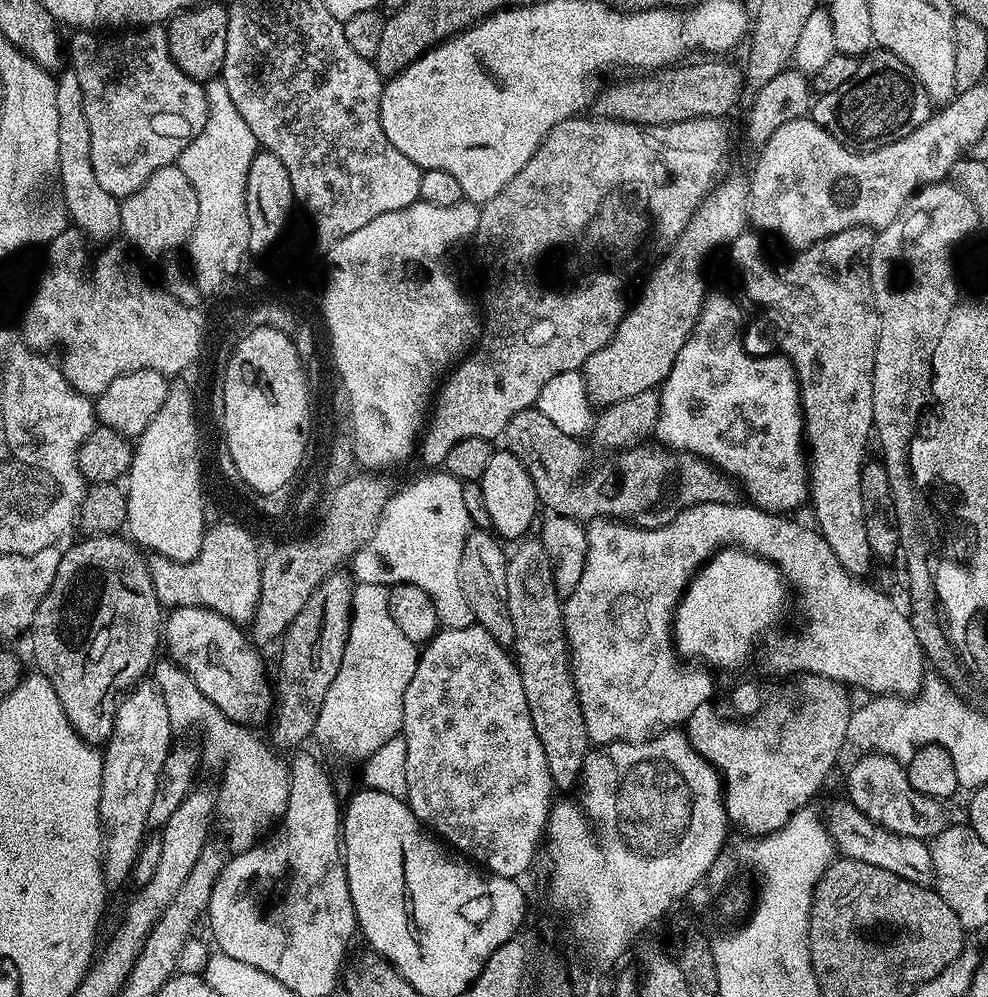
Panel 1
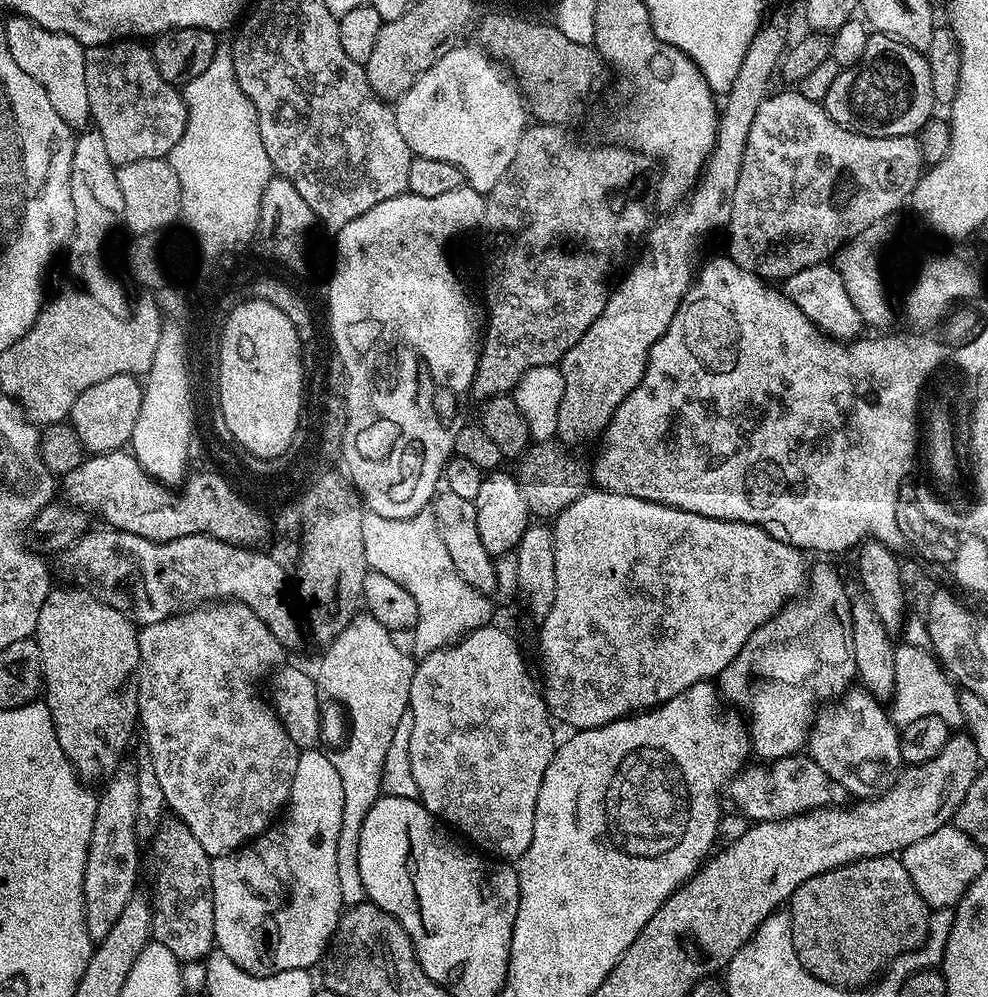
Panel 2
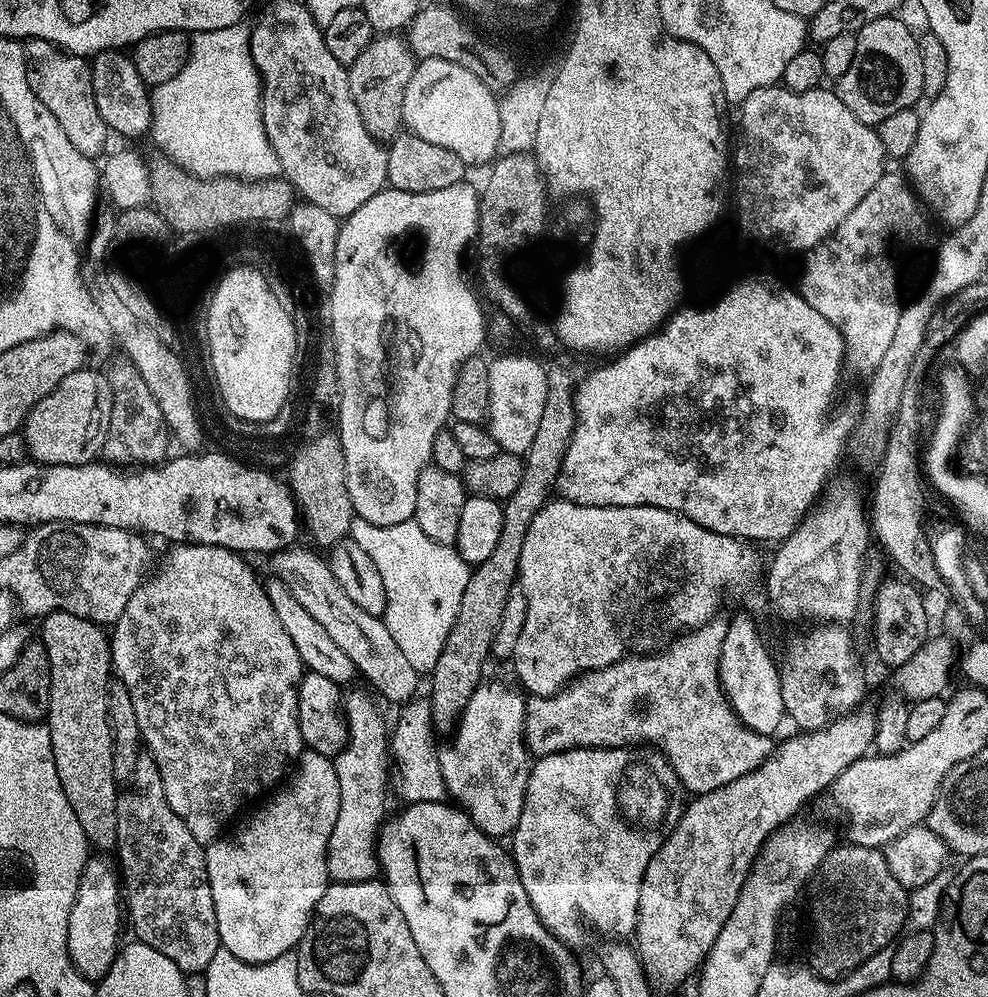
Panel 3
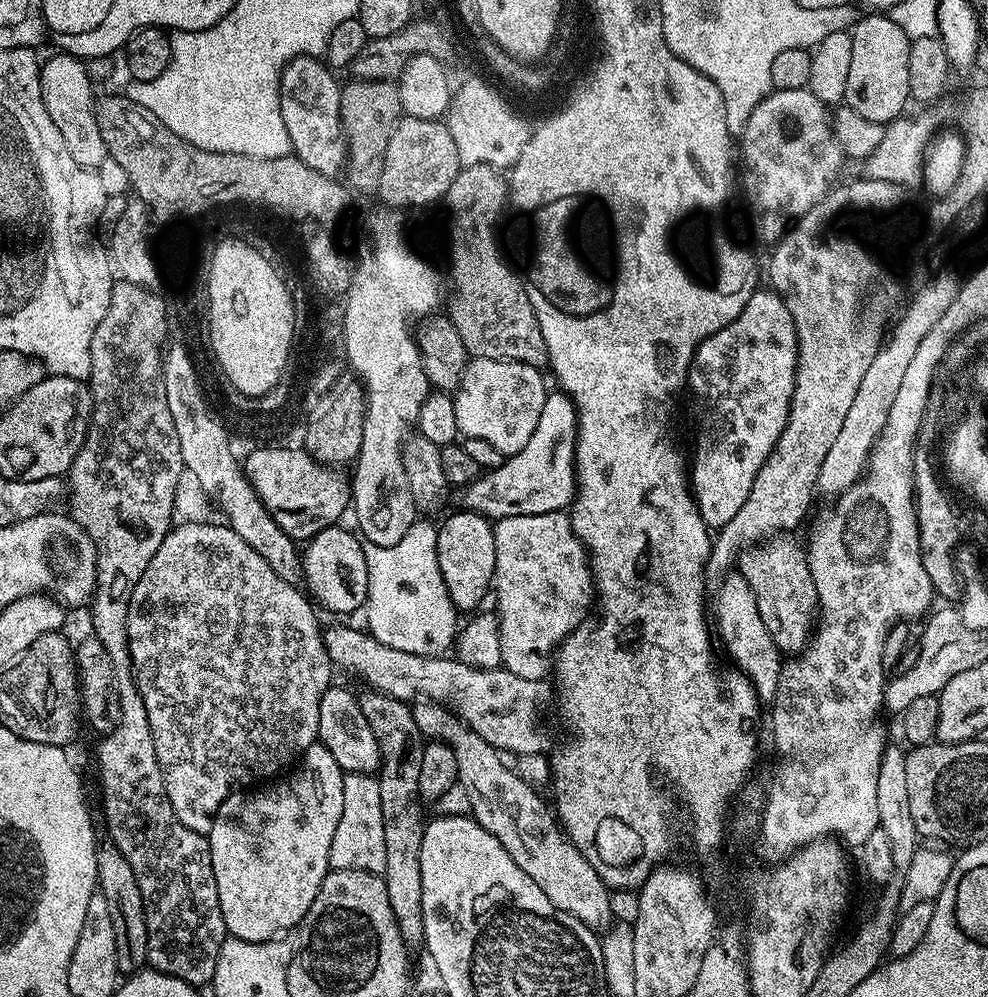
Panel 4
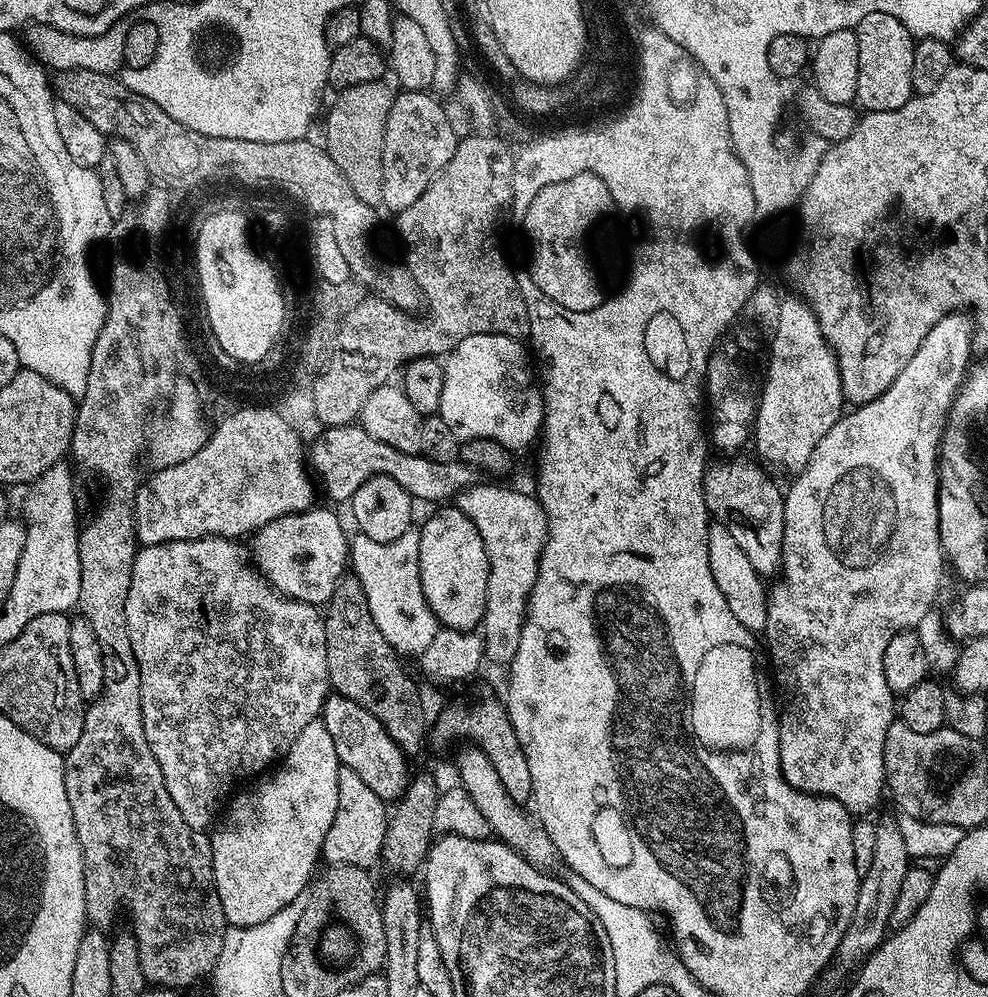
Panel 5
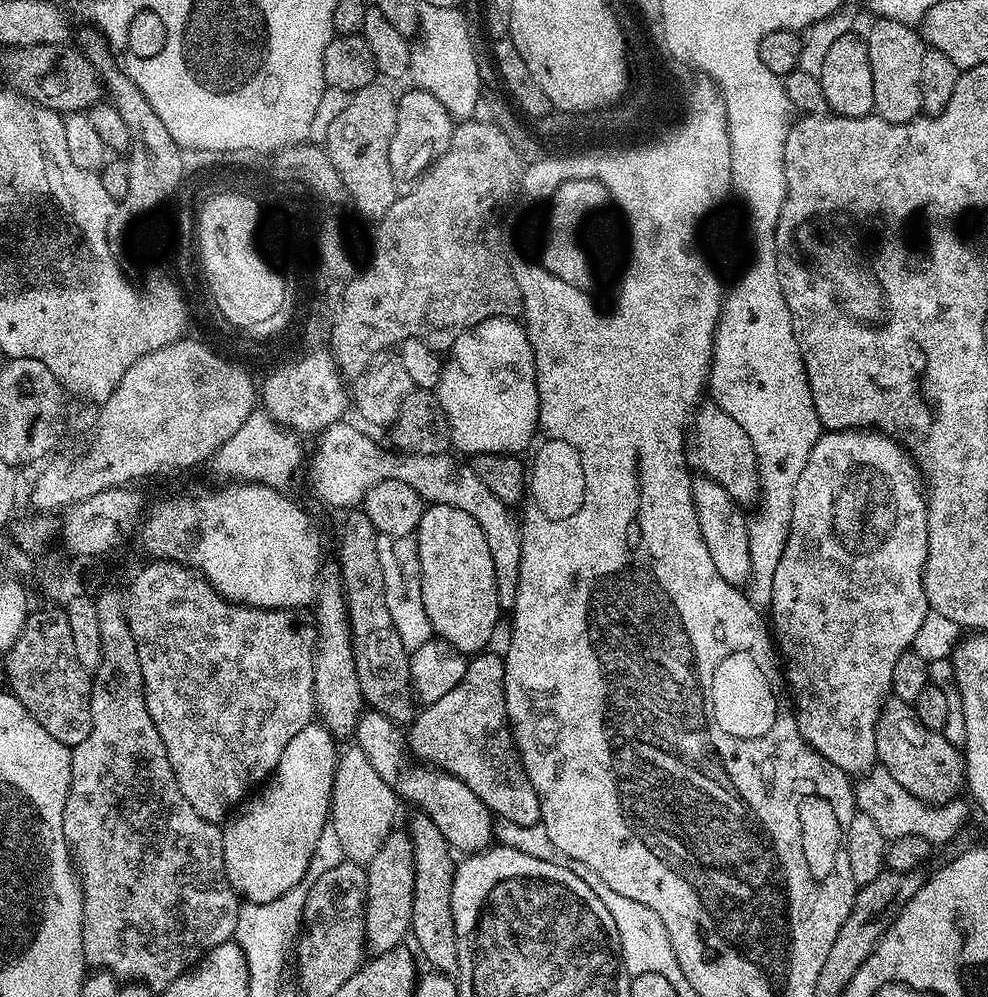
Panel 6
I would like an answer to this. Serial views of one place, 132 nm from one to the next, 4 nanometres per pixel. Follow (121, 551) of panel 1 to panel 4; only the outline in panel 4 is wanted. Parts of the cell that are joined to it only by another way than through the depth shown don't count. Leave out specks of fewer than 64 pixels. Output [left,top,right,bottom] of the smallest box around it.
[96,842,150,974]

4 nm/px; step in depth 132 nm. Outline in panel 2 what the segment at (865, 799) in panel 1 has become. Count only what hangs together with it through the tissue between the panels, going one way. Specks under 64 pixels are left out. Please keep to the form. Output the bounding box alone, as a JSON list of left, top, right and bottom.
[806,686,902,798]

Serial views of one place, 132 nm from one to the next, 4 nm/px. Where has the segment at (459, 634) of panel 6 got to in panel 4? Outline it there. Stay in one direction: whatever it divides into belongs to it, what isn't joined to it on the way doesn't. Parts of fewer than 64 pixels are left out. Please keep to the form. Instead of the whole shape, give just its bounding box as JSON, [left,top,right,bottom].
[436,510,496,613]

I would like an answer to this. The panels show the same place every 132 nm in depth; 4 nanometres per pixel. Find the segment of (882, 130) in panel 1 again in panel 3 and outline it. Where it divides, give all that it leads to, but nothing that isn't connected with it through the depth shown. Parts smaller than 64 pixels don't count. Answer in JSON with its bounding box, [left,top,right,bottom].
[834,15,924,126]

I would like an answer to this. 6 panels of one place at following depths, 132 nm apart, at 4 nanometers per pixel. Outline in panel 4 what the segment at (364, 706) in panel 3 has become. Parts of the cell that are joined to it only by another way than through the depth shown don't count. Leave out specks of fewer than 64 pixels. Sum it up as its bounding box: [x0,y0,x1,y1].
[329,772,386,874]

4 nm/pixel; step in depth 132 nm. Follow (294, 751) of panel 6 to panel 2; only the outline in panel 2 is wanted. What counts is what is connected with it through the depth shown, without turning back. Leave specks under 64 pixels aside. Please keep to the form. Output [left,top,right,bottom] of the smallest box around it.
[212,747,346,976]

